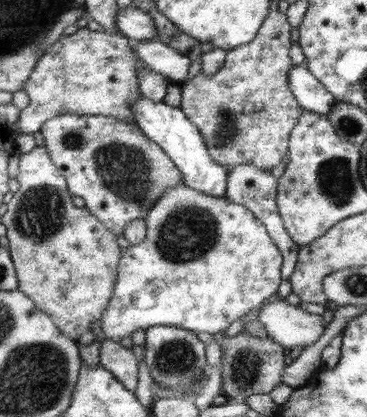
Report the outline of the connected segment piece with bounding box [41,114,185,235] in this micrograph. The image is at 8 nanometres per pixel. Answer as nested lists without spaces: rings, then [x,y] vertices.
[[[62,114],[46,122],[41,133],[45,138],[45,146],[48,147],[54,163],[61,173],[69,180],[70,191],[75,197],[80,196],[86,201],[86,206],[110,230],[117,235],[123,234],[125,229],[136,218],[145,220],[151,210],[157,206],[166,189],[185,185],[182,182],[182,173],[174,166],[169,156],[162,151],[156,142],[146,138],[140,127],[134,128],[126,124],[124,120],[112,118],[112,116],[80,116],[80,114]]]

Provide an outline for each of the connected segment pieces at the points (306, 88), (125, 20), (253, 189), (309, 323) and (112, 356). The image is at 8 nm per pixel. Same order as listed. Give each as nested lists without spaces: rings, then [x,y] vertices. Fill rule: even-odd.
[[[293,65],[289,82],[297,101],[308,112],[327,117],[338,101],[334,94],[308,70],[308,67],[303,65]]]
[[[132,5],[121,8],[119,28],[120,32],[133,43],[157,38],[155,20],[147,12]]]
[[[238,165],[238,167],[234,167],[228,173],[228,192],[225,194],[225,198],[234,204],[249,207],[253,211],[253,214],[261,219],[268,230],[270,238],[277,243],[277,247],[282,251],[282,255],[285,256],[285,265],[282,266],[282,274],[283,278],[289,280],[290,275],[297,267],[300,248],[294,238],[291,237],[279,210],[279,204],[277,203],[277,179],[274,178],[270,170],[258,169],[251,165]]]
[[[285,299],[264,305],[257,320],[265,326],[269,334],[268,338],[290,349],[296,346],[305,347],[314,344],[323,335],[323,331],[327,327],[323,315],[310,314],[298,306],[290,305]]]
[[[106,338],[102,342],[100,356],[104,367],[117,375],[130,391],[136,390],[139,360],[131,348],[123,347],[120,341]]]

